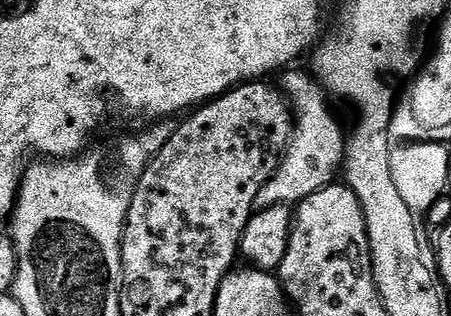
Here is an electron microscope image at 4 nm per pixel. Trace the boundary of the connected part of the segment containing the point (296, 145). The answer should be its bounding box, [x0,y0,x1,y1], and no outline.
[253,68,346,212]

